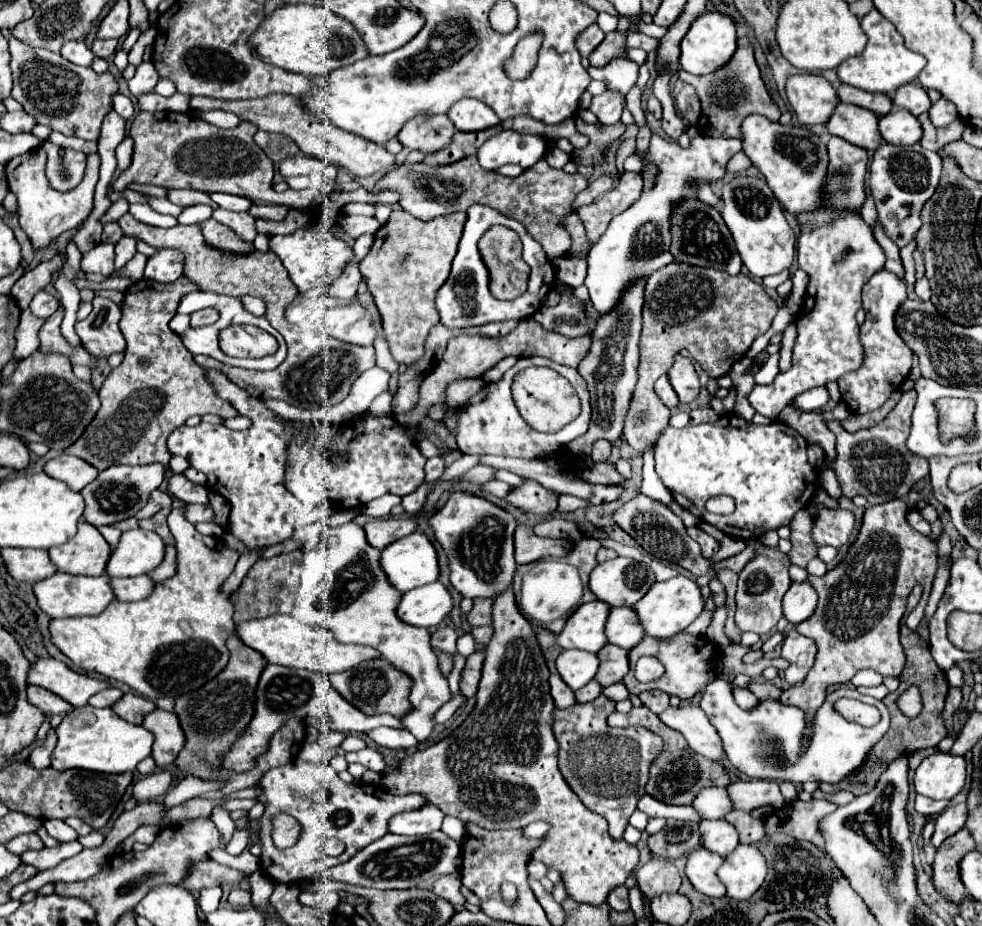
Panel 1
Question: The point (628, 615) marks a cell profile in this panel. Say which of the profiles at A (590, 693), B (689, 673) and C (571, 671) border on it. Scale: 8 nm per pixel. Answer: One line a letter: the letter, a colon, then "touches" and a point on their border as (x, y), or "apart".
A: apart
B: touches (637, 643)
C: apart

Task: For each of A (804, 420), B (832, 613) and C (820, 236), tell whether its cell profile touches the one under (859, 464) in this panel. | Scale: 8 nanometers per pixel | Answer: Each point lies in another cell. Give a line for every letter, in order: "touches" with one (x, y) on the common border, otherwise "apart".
A: touches (835, 443)
B: touches (885, 502)
C: apart

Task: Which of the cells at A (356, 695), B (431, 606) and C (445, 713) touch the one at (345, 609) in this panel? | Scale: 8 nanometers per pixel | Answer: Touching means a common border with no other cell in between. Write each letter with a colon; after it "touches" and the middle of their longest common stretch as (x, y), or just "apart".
A: touches (409, 676)
B: touches (402, 620)
C: touches (439, 708)

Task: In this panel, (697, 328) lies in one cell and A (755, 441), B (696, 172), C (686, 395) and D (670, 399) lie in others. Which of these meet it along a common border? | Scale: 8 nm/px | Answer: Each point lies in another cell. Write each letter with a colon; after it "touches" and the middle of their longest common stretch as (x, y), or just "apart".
A: touches (659, 435)
B: touches (659, 269)
C: touches (672, 362)
D: touches (658, 396)

